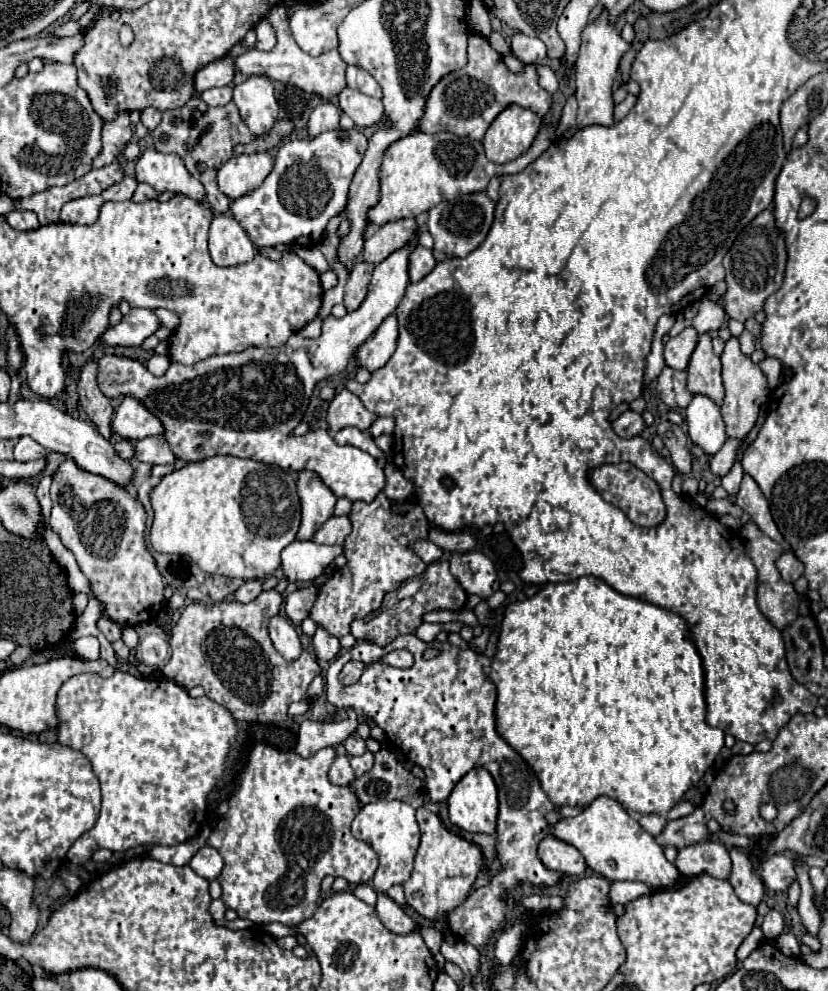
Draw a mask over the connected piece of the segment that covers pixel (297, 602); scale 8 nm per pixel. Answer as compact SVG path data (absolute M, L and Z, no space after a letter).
M307 586L307 588L299 588L291 594L285 596L285 616L293 622L293 624L301 624L307 616L309 610L313 606L317 598L317 588L315 586Z

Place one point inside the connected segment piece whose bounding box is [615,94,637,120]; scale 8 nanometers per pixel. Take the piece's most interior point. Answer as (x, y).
(621, 110)

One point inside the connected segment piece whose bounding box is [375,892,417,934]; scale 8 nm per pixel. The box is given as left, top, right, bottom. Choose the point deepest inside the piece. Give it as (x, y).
(393, 916)

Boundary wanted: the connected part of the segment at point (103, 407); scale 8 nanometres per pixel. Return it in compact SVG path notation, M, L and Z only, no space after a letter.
M89 360L79 368L79 382L77 382L77 394L79 394L79 406L85 410L87 418L97 426L99 434L103 438L111 438L111 416L113 406L107 396L97 386L97 362Z

